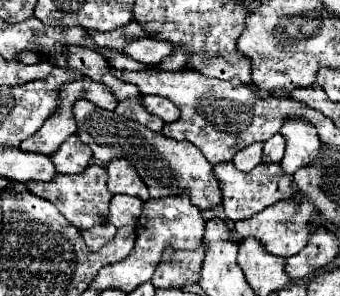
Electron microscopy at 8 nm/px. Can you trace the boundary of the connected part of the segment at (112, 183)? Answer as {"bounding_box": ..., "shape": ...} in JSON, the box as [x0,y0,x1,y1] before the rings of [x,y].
{"bounding_box":[107,160,149,202],"shape":[[[115,160],[107,166],[107,188],[113,194],[129,194],[129,196],[137,196],[143,202],[149,200],[149,190],[143,184],[143,180],[135,174],[135,168],[127,162],[127,160]]]}

